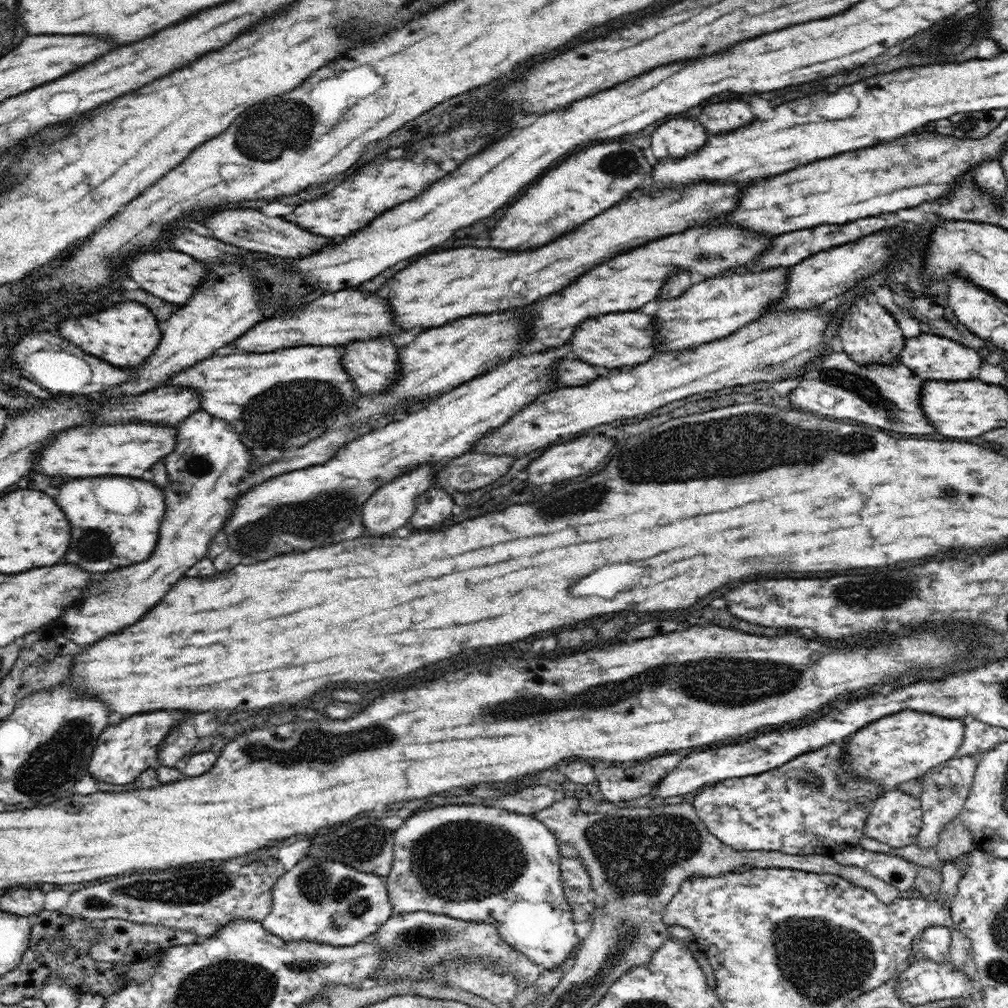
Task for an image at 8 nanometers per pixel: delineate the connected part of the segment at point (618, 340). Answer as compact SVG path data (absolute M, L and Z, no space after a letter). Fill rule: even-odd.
M640 312L602 314L596 318L588 318L576 328L570 340L570 348L578 360L600 368L639 365L648 362L648 358L656 352L656 348L652 346L654 330L656 330L656 324L652 322L652 316L646 316Z

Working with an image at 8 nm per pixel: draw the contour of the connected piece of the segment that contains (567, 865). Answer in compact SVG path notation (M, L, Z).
M560 857L561 881L567 901L588 905L594 890L582 858Z

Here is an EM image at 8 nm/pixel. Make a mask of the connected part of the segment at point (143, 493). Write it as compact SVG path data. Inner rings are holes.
M124 476L76 478L64 482L60 486L56 502L60 504L72 526L66 562L80 562L80 566L98 572L110 572L116 566L122 568L148 560L148 556L156 548L160 522L166 510L164 492L160 488L156 488L152 482Z

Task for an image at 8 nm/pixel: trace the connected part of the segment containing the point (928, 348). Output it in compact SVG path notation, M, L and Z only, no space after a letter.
M920 334L916 338L905 339L897 363L908 366L924 380L970 380L970 378L978 378L982 358L976 354L976 350L968 350L954 340L940 338L934 334Z

